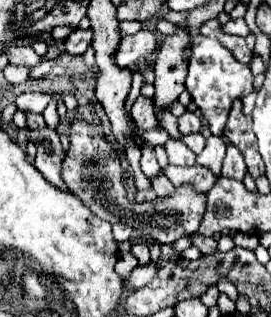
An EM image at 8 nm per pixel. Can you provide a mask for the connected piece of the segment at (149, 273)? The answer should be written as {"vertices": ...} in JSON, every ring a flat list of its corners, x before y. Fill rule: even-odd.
{"vertices":[[156,264,136,266,132,270,132,274,124,280,124,284,130,286,130,288,142,288,142,286,146,286,150,282,150,278,154,278,154,274,156,274]]}

